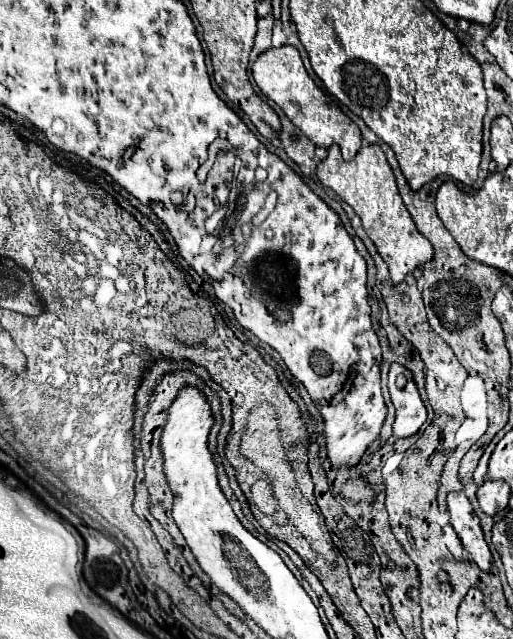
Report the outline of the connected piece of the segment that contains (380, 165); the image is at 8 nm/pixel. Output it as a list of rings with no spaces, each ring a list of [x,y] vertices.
[[[331,145],[327,159],[317,167],[317,177],[361,217],[363,229],[387,263],[393,283],[401,283],[407,273],[415,271],[421,263],[427,263],[433,257],[433,245],[417,231],[407,207],[401,201],[393,171],[379,145],[363,145],[351,161],[343,161],[339,145]]]

